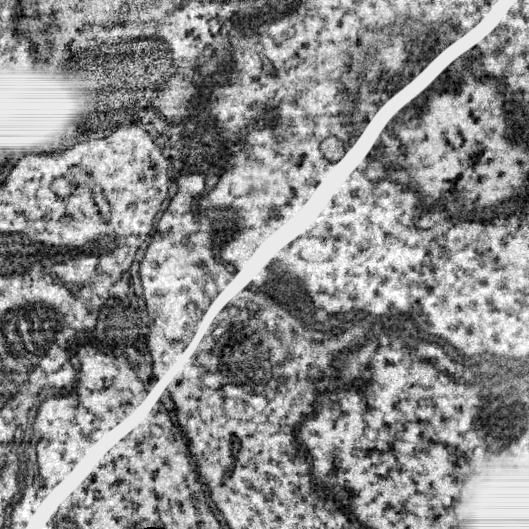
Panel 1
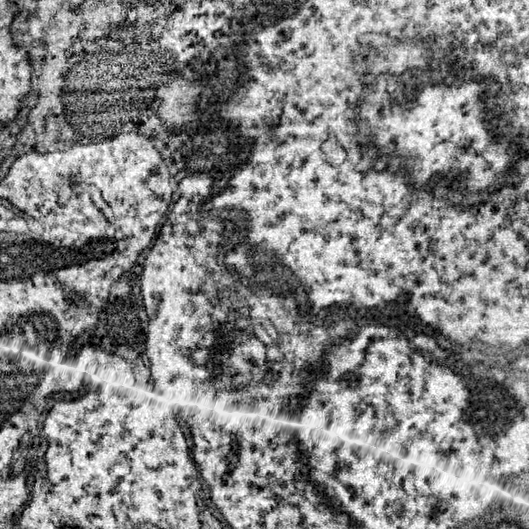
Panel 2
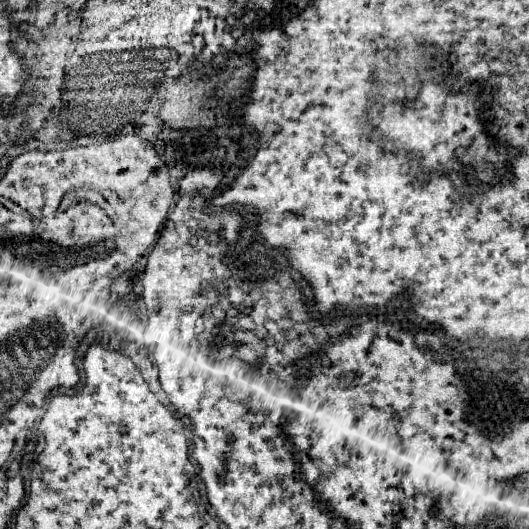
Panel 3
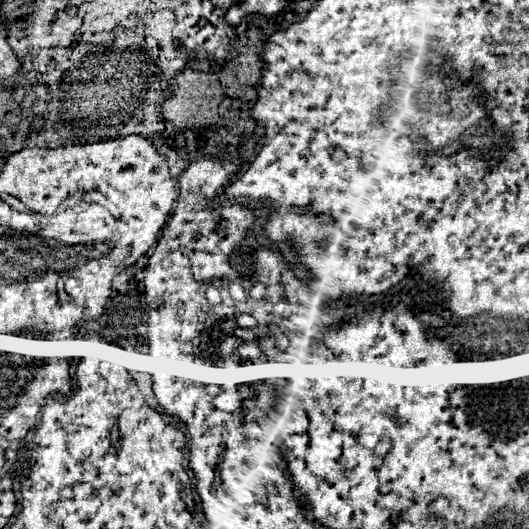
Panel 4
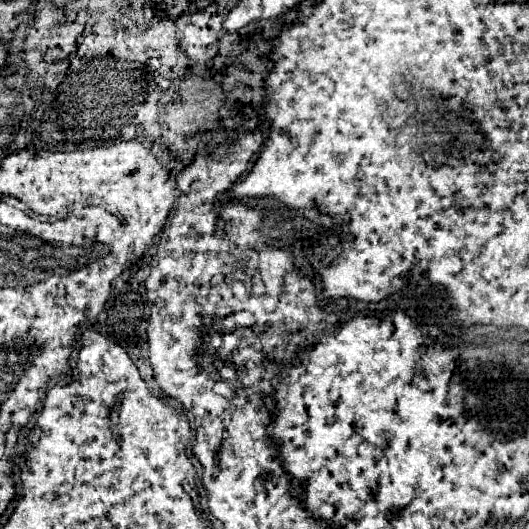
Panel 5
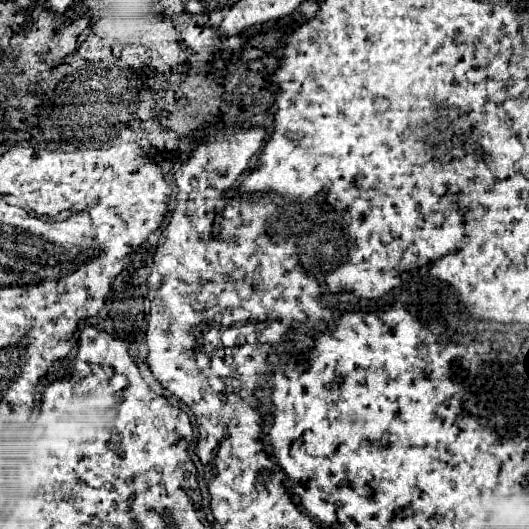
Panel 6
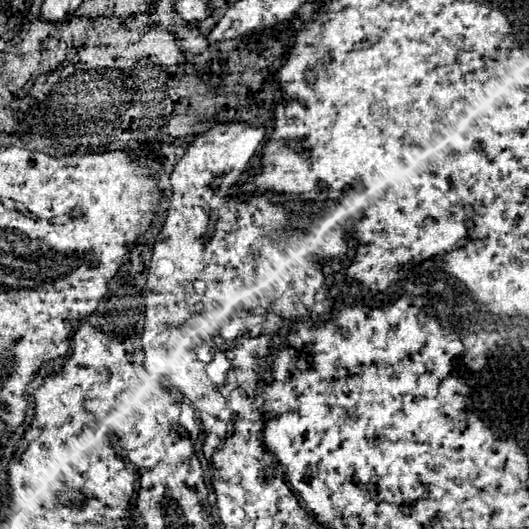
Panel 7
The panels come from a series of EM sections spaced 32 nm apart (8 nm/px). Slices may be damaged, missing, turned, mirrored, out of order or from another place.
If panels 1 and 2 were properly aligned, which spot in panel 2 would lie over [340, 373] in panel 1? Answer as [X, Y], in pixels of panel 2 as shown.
[332, 369]

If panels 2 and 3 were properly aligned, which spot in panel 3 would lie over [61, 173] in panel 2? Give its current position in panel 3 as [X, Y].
[63, 174]

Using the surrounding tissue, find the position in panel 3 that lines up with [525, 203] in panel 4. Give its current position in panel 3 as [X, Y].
[519, 218]

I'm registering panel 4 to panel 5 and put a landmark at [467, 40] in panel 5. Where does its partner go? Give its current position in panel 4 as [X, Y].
[470, 23]

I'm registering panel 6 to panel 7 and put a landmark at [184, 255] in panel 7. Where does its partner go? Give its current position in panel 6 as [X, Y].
[187, 252]

